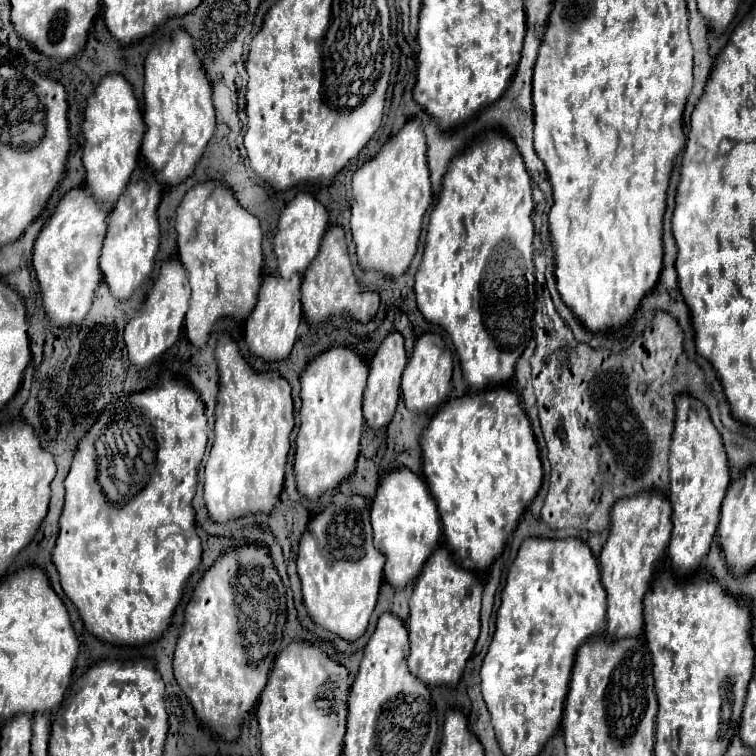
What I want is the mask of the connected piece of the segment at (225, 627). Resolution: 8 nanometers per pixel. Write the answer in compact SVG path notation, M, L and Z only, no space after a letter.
M250 546L246 550L222 554L196 584L194 596L190 598L190 604L184 612L184 624L174 652L174 676L182 692L192 702L198 720L210 730L216 730L216 736L224 740L236 740L240 736L242 722L258 702L268 682L274 658L280 652L284 622L284 584L272 564L272 558L268 556L268 550L262 546Z

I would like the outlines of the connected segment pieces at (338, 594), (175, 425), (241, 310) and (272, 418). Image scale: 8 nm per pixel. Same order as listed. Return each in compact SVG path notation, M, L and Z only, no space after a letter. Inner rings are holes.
M350 492L336 494L334 502L308 524L296 558L304 604L312 622L348 642L366 632L384 578L384 554L372 544L368 514L370 504L366 498Z
M162 376L156 386L128 398L120 398L112 406L104 410L92 430L80 440L74 454L70 474L64 480L66 504L52 560L60 574L60 586L78 608L80 620L88 632L102 642L116 646L150 644L170 626L170 618L182 598L184 584L198 568L202 556L200 538L196 536L194 526L192 498L198 484L198 466L208 444L204 402L186 382ZM112 406L116 408L116 418L112 418L112 422L120 426L120 446L116 444L116 454L112 454L110 466L102 466L96 442L104 432L104 422L108 422ZM192 540L198 540L196 548L190 546Z
M211 180L197 184L186 193L182 204L178 206L176 232L178 232L178 256L182 266L188 270L190 286L192 286L190 310L186 314L186 324L184 324L186 336L192 342L192 346L200 348L206 346L208 338L212 336L212 328L216 320L226 316L234 320L244 320L252 312L252 306L256 306L256 294L262 282L260 220L238 204L230 188L222 186L221 182Z
M230 338L218 342L216 360L218 360L218 370L220 370L220 394L218 394L216 426L214 426L216 438L214 438L214 444L212 444L212 450L210 450L210 458L206 462L206 472L204 472L206 474L206 480L204 480L204 504L206 504L210 520L222 524L222 522L246 516L246 514L260 514L260 512L262 514L270 514L276 508L276 504L280 502L280 492L284 490L284 470L286 470L286 460L288 460L288 452L290 452L290 436L292 436L292 430L294 430L294 406L292 406L292 396L290 396L290 384L278 372L272 372L272 374L266 374L266 376L264 374L256 374L246 364L246 360L240 356L236 342L232 342Z

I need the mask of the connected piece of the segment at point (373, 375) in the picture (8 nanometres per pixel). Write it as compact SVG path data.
M390 332L384 338L384 342L380 344L380 348L376 350L376 354L368 366L368 384L364 390L364 420L372 430L378 430L392 420L398 398L400 398L400 376L402 376L406 362L408 362L408 358L406 358L402 334Z

